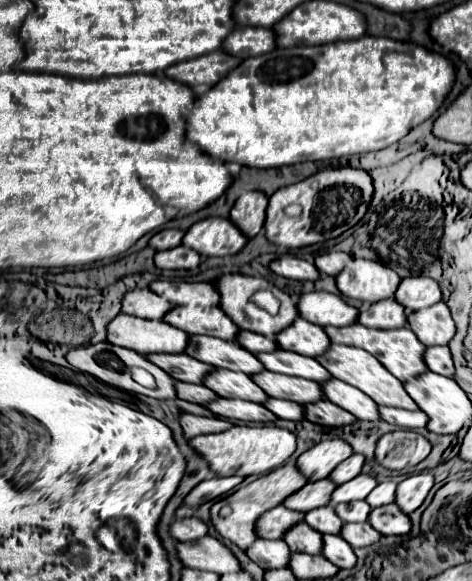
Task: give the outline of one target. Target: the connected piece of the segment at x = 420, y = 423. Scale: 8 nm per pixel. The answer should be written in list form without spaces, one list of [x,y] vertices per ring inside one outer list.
[[[379,407],[379,417],[401,429],[417,429],[427,425],[427,415],[421,411],[405,411],[395,407]]]

